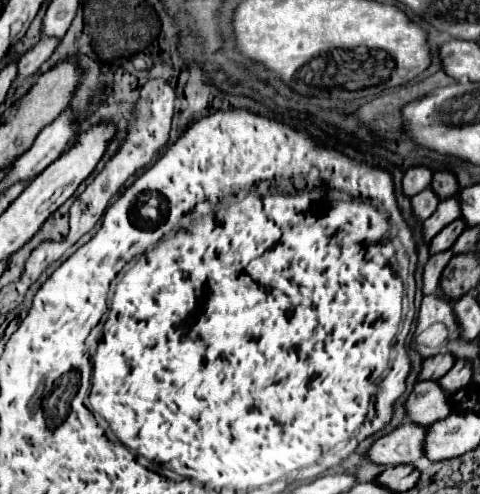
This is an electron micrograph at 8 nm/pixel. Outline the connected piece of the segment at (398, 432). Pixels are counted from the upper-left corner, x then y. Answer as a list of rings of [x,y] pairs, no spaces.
[[[406,423],[394,429],[392,433],[376,439],[366,453],[366,459],[376,465],[396,467],[396,465],[412,465],[422,457],[426,429]]]

